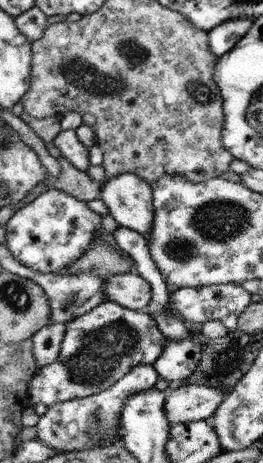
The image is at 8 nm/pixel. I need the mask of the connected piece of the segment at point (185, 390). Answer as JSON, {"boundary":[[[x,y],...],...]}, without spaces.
{"boundary":[[[210,384],[183,385],[168,392],[164,412],[172,425],[207,421],[224,402],[224,395],[222,388]]]}

